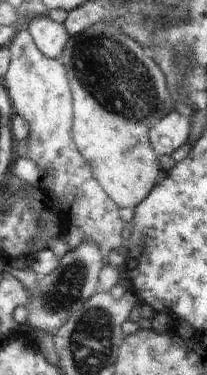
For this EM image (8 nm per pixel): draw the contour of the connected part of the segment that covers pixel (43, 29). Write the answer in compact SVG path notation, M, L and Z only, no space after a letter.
M48 16L30 18L26 20L28 31L32 35L38 48L45 56L58 60L63 53L68 39L67 29L58 22L53 22Z

